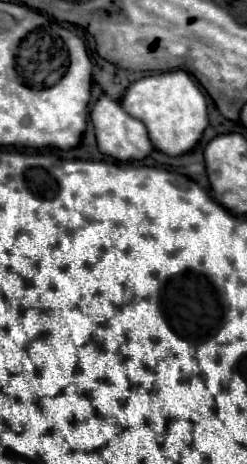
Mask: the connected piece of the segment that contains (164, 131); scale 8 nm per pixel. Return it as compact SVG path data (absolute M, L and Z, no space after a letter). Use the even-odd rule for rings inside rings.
M168 71L134 81L122 97L122 107L128 115L146 125L152 145L172 157L188 153L208 127L206 99L186 71Z

